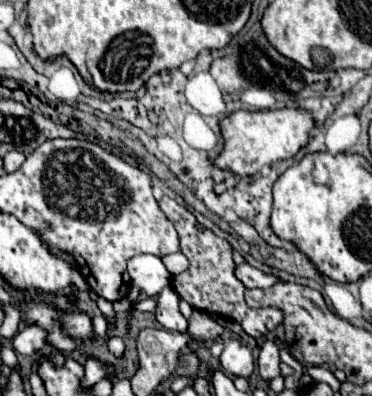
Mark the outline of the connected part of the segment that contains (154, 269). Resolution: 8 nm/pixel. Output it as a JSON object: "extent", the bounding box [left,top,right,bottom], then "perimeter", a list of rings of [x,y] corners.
{"extent":[128,254,172,296],"perimeter":[[[138,254],[128,260],[128,274],[132,278],[132,284],[140,288],[140,292],[148,296],[160,294],[164,286],[170,284],[172,276],[162,264],[158,256],[152,254]]]}

